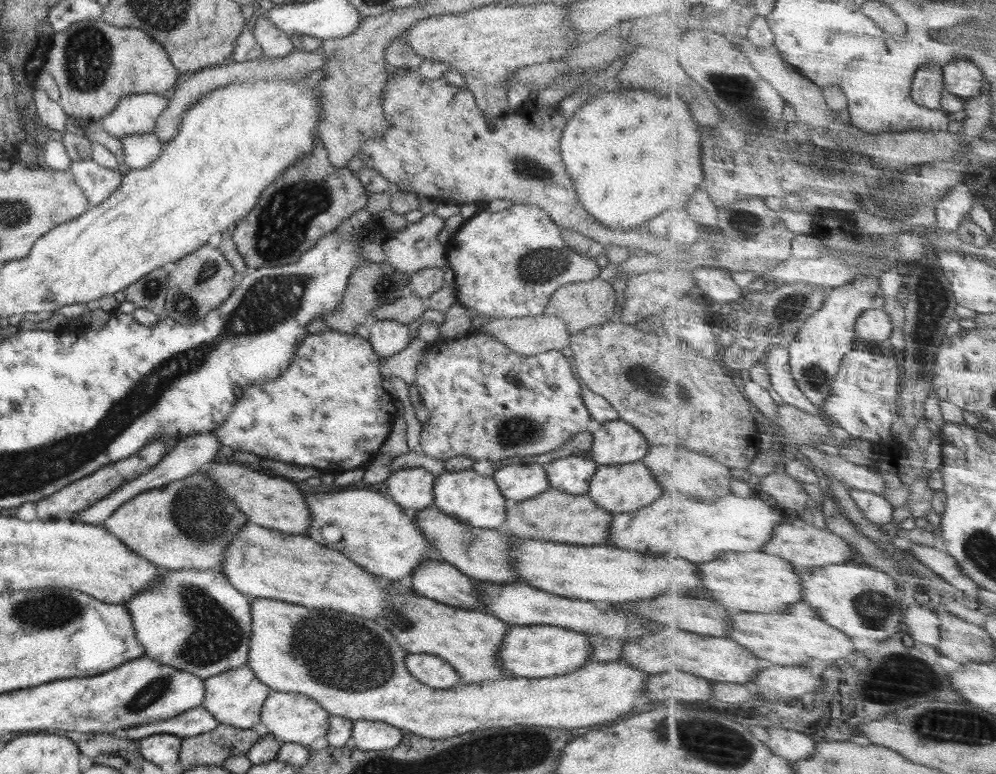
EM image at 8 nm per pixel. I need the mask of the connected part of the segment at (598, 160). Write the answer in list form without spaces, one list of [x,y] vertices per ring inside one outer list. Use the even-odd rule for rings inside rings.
[[[646,90],[599,92],[580,106],[567,120],[562,138],[562,160],[574,180],[578,198],[598,222],[612,229],[647,225],[650,219],[669,209],[684,209],[703,185],[702,134],[682,98],[666,98]]]

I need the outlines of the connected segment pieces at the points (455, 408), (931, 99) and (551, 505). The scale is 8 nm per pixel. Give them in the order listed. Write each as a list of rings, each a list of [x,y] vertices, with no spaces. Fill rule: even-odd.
[[[476,331],[447,341],[438,338],[416,365],[414,385],[430,411],[428,423],[422,426],[420,444],[433,459],[446,461],[453,456],[465,456],[475,462],[490,460],[495,465],[512,456],[534,456],[562,448],[574,434],[588,431],[593,419],[585,407],[581,384],[574,378],[562,351],[548,350],[533,357],[522,356],[493,336]],[[532,367],[542,370],[542,378],[536,380],[530,376]]]
[[[925,64],[917,72],[913,82],[913,95],[918,104],[926,105],[932,110],[943,108],[945,88],[945,69],[940,65]]]
[[[548,488],[538,496],[523,501],[505,499],[505,531],[518,538],[540,539],[570,545],[606,545],[614,514],[600,508],[587,494],[574,495],[554,488]]]

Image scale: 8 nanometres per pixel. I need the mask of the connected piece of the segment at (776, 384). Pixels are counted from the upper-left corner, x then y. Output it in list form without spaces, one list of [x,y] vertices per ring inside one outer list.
[[[775,348],[766,360],[771,382],[775,391],[783,398],[785,404],[794,405],[802,410],[811,412],[812,415],[825,416],[824,410],[804,393],[791,367],[791,352],[789,348]]]

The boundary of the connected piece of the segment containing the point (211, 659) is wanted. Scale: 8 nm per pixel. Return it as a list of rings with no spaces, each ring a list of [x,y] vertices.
[[[191,568],[178,570],[168,569],[168,572],[165,572],[165,575],[162,575],[162,578],[155,585],[152,585],[145,591],[131,596],[126,602],[124,602],[124,605],[127,608],[127,611],[130,613],[137,641],[144,647],[144,655],[152,660],[155,660],[156,662],[159,662],[160,664],[171,666],[176,670],[185,670],[186,672],[189,672],[190,674],[202,679],[208,678],[209,676],[216,676],[221,672],[247,664],[249,636],[251,635],[252,624],[250,603],[248,603],[248,600],[246,597],[244,597],[244,594],[239,590],[236,590],[236,588],[230,584],[230,581],[223,575],[223,573],[218,570],[211,571],[206,569]]]

